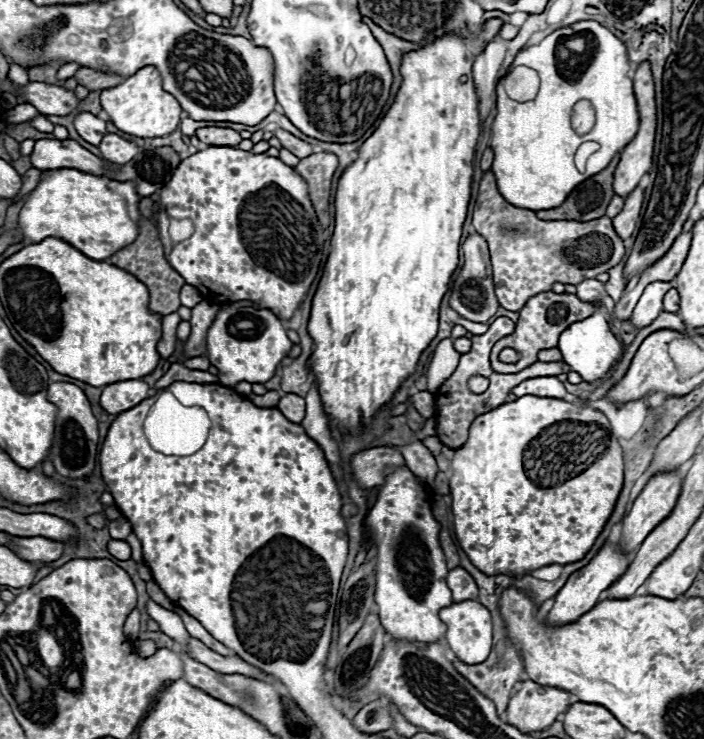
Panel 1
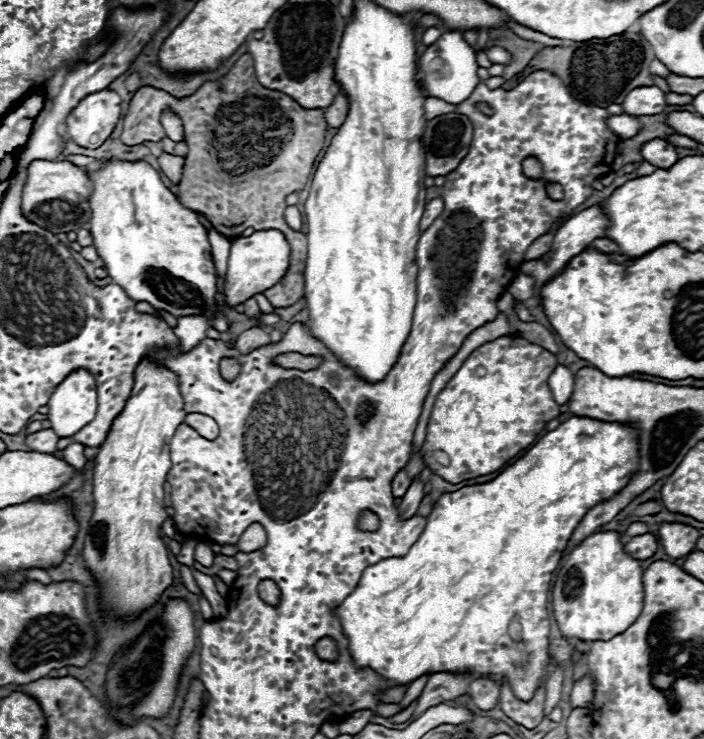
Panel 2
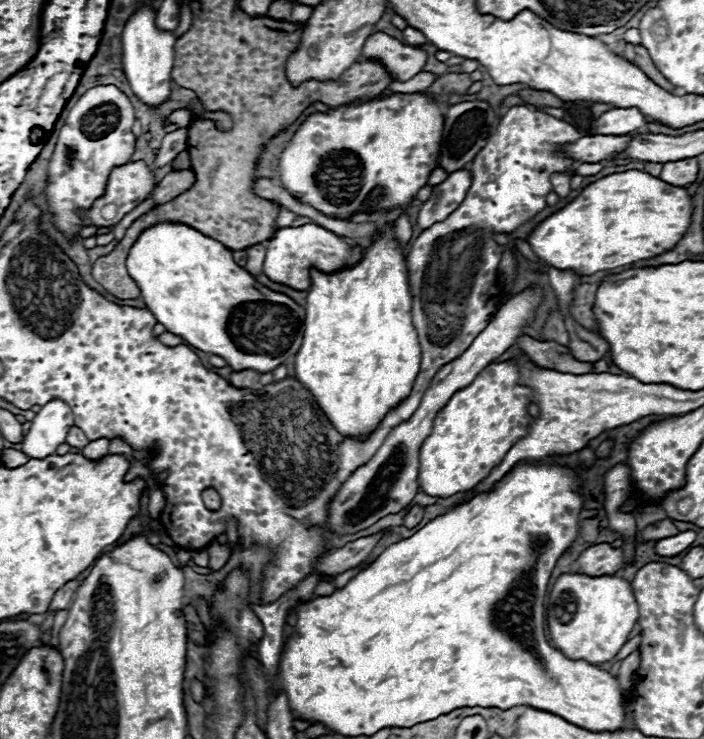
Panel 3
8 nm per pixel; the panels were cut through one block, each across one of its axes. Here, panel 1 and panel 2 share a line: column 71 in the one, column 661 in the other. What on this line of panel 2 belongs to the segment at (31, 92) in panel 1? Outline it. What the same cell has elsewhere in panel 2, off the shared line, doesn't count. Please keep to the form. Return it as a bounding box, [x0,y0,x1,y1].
[622,86,666,116]

